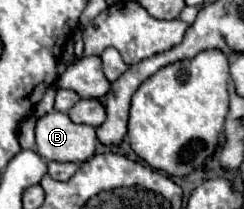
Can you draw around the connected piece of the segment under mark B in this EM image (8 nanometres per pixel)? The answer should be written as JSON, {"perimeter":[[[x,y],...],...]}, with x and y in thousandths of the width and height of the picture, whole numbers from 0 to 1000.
{"perimeter":[[[221,526],[172,555],[148,593],[148,727],[189,766],[230,775],[311,775],[336,785],[385,746],[393,718],[393,622],[352,593],[303,593],[270,545]]]}

